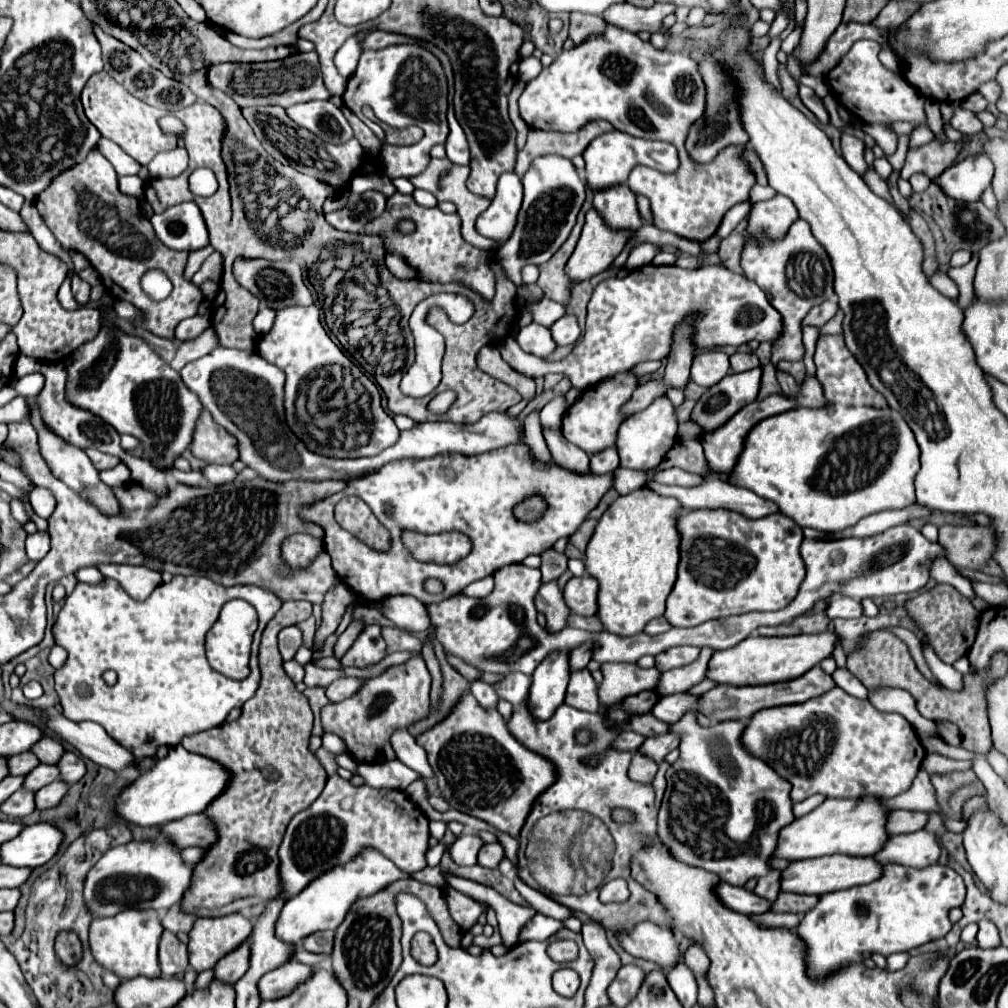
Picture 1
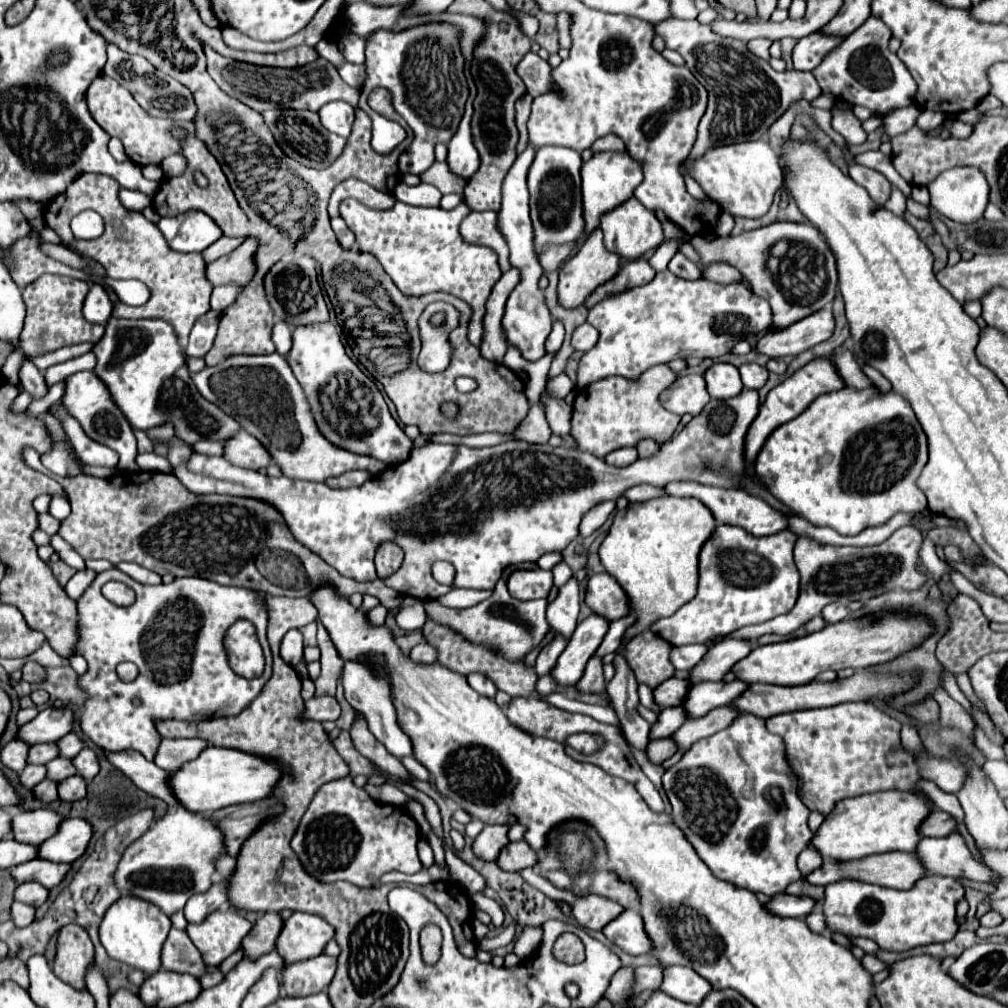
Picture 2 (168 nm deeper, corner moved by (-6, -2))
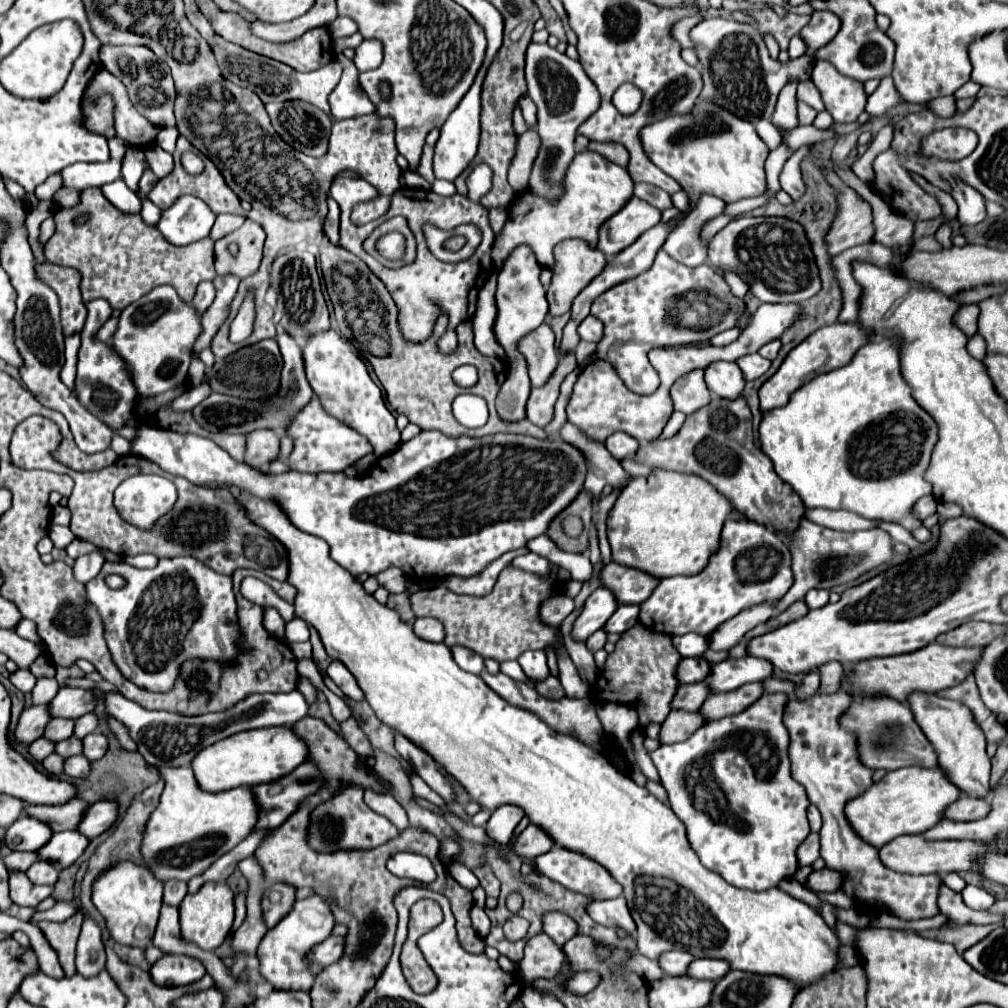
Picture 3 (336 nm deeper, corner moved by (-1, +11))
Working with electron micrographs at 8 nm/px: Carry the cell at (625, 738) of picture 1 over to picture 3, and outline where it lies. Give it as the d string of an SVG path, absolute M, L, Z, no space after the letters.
M706 681L692 683L692 685L680 685L674 697L674 709L700 709L710 693L712 689Z

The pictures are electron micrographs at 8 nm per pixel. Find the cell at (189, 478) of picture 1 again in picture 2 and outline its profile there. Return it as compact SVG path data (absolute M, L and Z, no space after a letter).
M151 452L151 454L139 454L137 456L137 464L145 472L165 472L165 474L171 474L171 470L173 470L171 464L169 464L169 460L165 456L155 454L155 452Z

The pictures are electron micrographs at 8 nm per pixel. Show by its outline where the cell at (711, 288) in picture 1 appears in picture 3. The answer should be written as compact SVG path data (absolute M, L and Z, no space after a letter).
M658 251L654 265L634 279L628 279L604 291L594 303L590 315L604 323L604 337L598 343L598 359L610 361L626 387L634 393L652 393L660 379L646 361L646 353L654 347L682 345L692 341L708 341L726 329L736 327L744 301L730 293L728 283L710 265L686 267L674 261L666 251Z

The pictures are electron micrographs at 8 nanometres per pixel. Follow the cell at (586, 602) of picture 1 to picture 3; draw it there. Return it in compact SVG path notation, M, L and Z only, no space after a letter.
M610 563L602 569L602 585L614 591L618 603L640 605L652 595L658 583L660 583L658 577L634 567Z

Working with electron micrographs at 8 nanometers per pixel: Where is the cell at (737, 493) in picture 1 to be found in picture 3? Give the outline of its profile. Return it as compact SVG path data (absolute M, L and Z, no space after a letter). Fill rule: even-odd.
M566 421L562 425L560 437L562 437L562 441L570 443L572 447L576 447L586 457L588 473L586 473L584 489L594 489L594 493L598 493L598 499L600 499L604 485L620 487L632 479L630 475L624 473L620 463L614 457L610 457L604 443L592 441L586 433L582 433L582 429L572 425L570 421ZM608 471L610 471L610 475L608 475Z

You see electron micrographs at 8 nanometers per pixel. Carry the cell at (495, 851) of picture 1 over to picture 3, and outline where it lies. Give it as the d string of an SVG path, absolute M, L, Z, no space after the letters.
M530 823L530 825L514 839L512 845L514 845L514 851L516 851L520 857L524 857L524 859L534 859L534 857L538 857L538 855L550 851L552 845L554 845L554 841L550 839L550 835L548 835L544 829L540 829L538 825Z

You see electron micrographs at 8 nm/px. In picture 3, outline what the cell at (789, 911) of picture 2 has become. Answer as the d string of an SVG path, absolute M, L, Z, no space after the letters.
M820 869L820 871L814 871L810 877L808 877L808 889L810 891L838 891L842 887L844 879L842 879L842 873L840 871L834 871L834 869Z

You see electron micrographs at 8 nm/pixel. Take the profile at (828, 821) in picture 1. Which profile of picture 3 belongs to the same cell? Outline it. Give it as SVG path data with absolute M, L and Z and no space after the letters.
M912 765L886 773L878 783L872 785L870 791L852 799L846 805L846 817L854 827L854 831L864 841L880 849L882 845L890 843L894 837L916 835L934 827L938 821L944 819L946 807L952 805L960 795L962 791L946 777L946 773L942 773L942 767L926 769Z

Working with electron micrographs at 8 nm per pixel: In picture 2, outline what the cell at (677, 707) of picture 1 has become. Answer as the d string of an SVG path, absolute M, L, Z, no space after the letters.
M733 680L729 684L725 682L701 682L699 686L691 686L687 692L687 698L683 700L683 708L687 718L699 718L711 712L713 708L731 704L737 694L741 694L747 688L747 684Z

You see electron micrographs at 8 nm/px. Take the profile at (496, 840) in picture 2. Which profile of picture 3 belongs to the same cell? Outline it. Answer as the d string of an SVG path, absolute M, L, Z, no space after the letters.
M502 805L492 813L486 833L498 843L510 843L514 837L514 829L524 815L526 813L516 805Z

